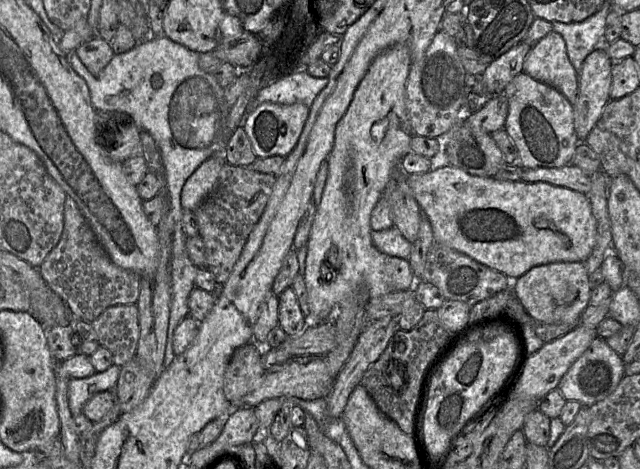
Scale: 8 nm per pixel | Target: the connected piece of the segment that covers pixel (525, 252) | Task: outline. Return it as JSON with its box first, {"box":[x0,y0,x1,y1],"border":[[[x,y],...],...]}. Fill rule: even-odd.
{"box":[407,164,597,281],"border":[[[449,164],[434,166],[432,169],[423,174],[408,175],[407,182],[422,210],[422,214],[424,214],[430,221],[435,242],[464,253],[477,262],[502,272],[510,278],[511,281],[515,281],[518,277],[522,276],[535,266],[554,262],[584,262],[592,252],[596,243],[597,223],[592,213],[591,204],[586,194],[578,191],[541,181],[523,182],[499,180],[493,177],[474,176]]]}

